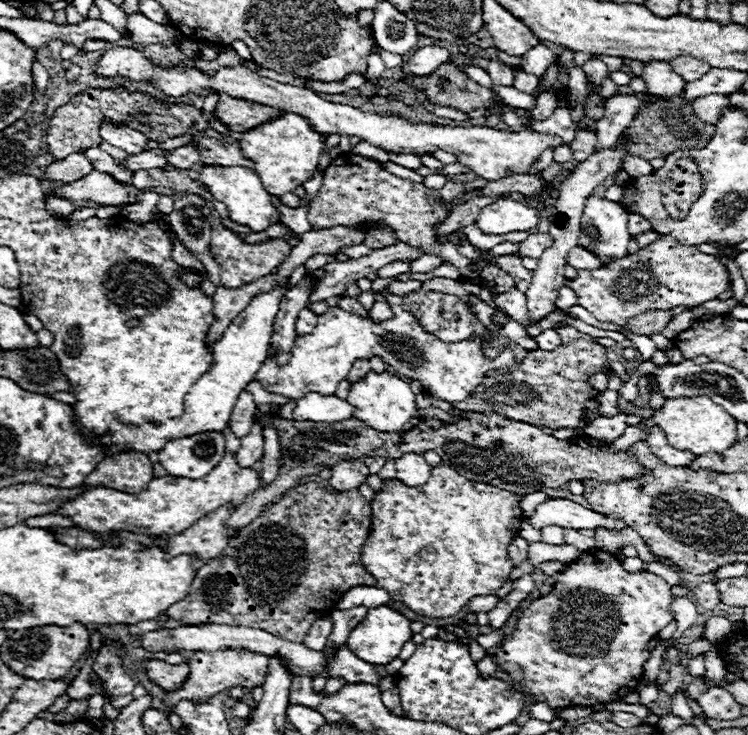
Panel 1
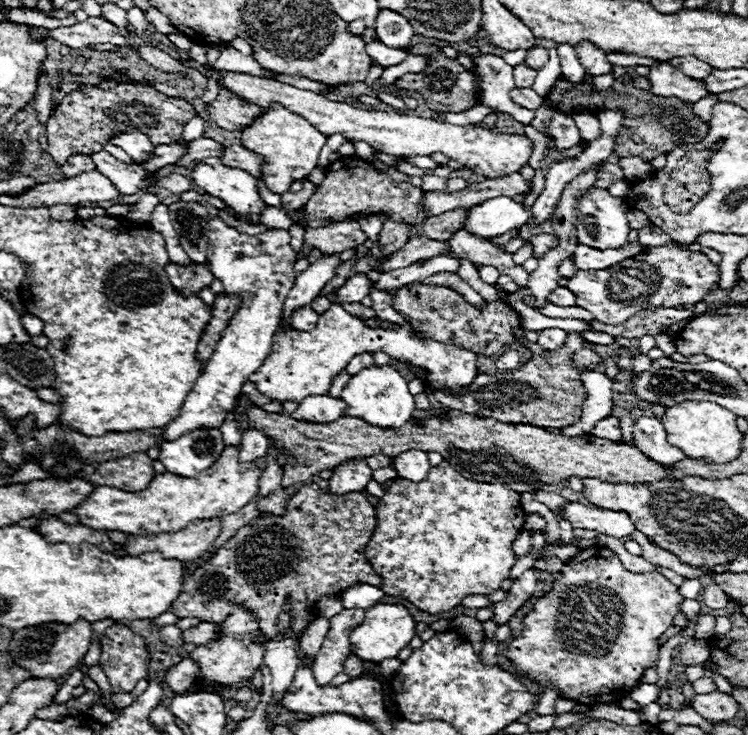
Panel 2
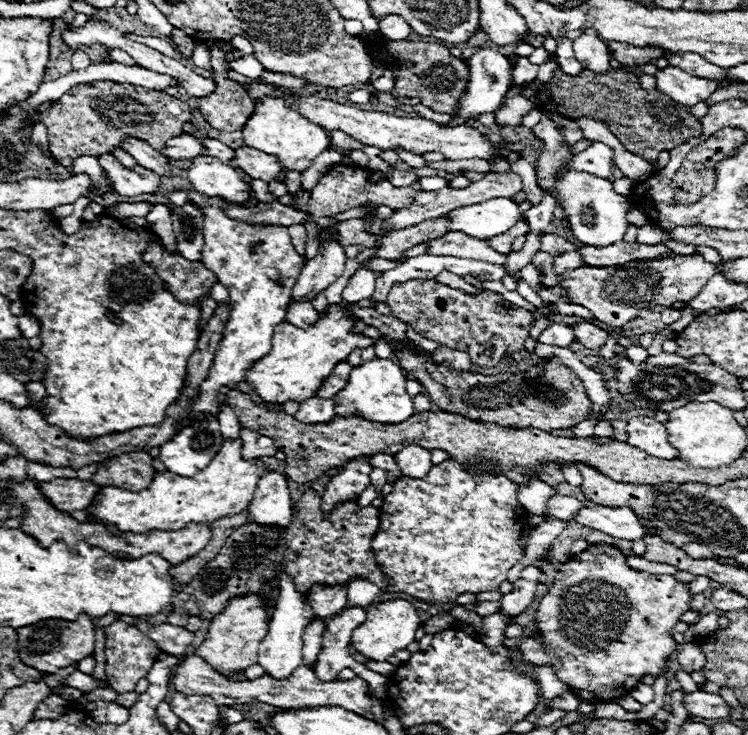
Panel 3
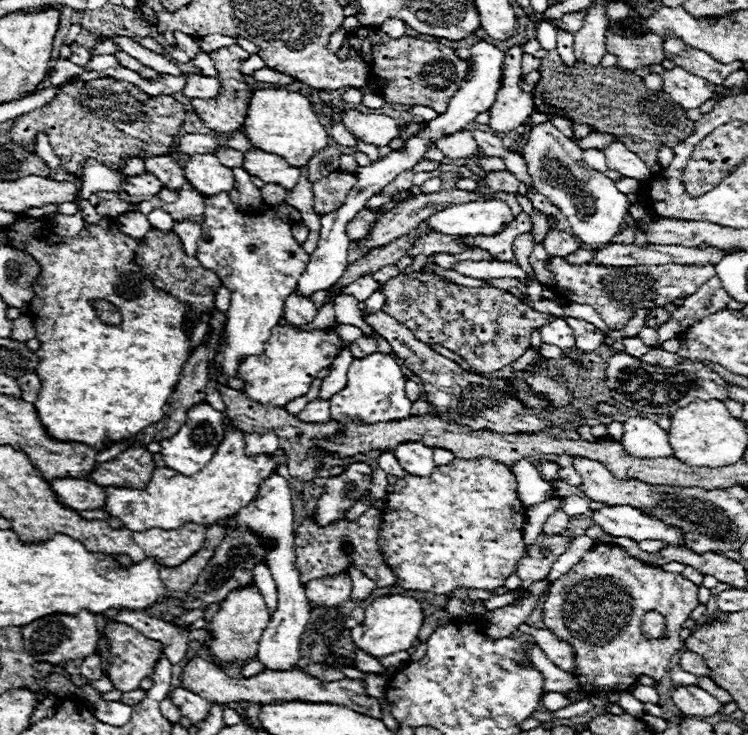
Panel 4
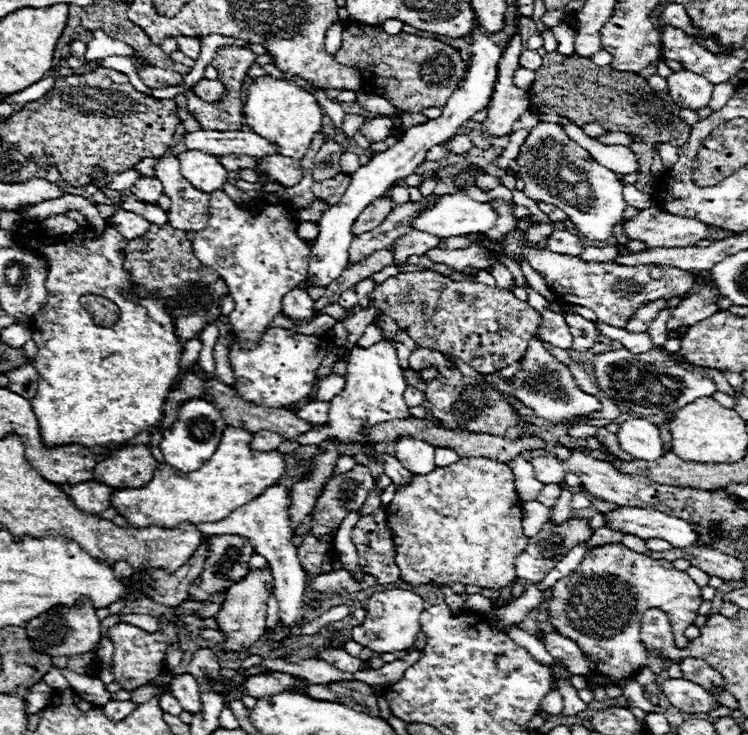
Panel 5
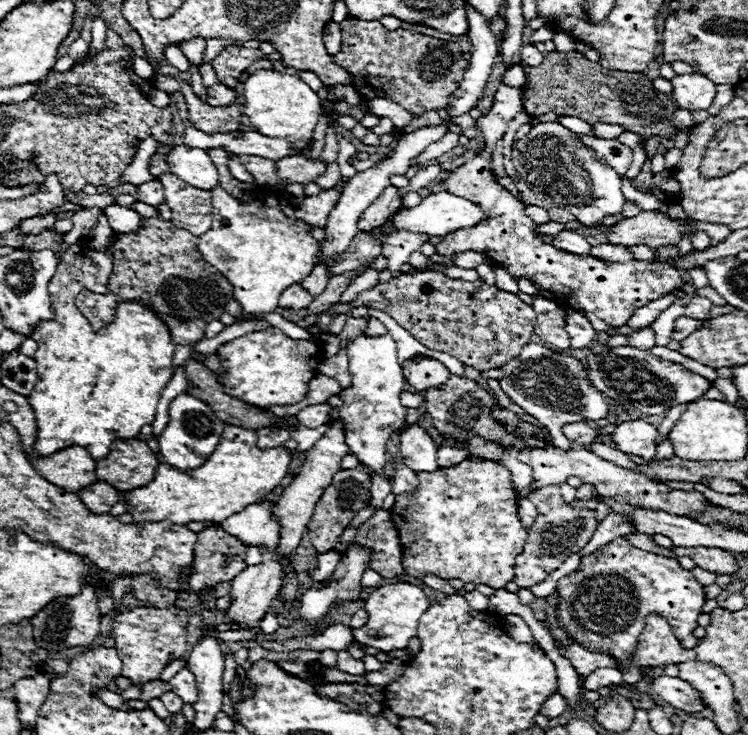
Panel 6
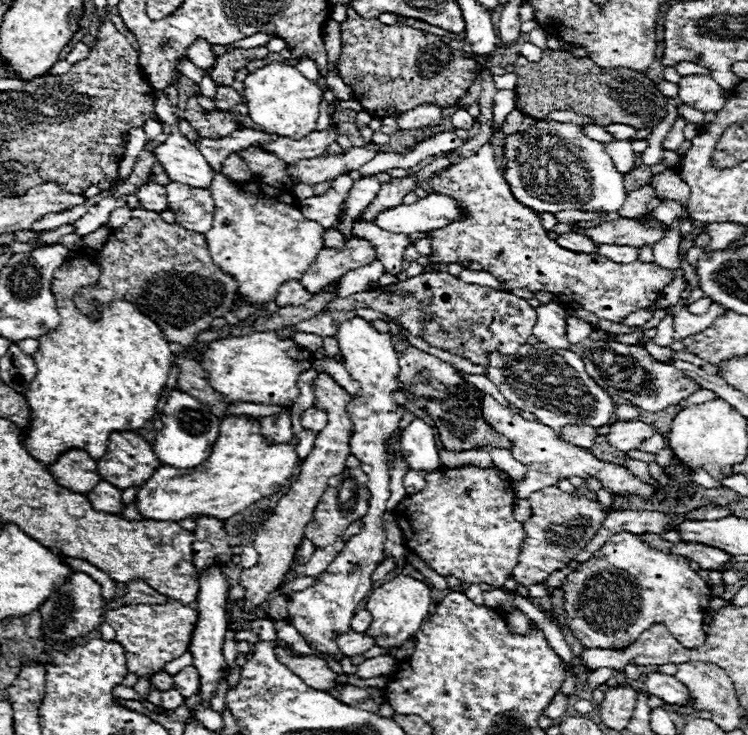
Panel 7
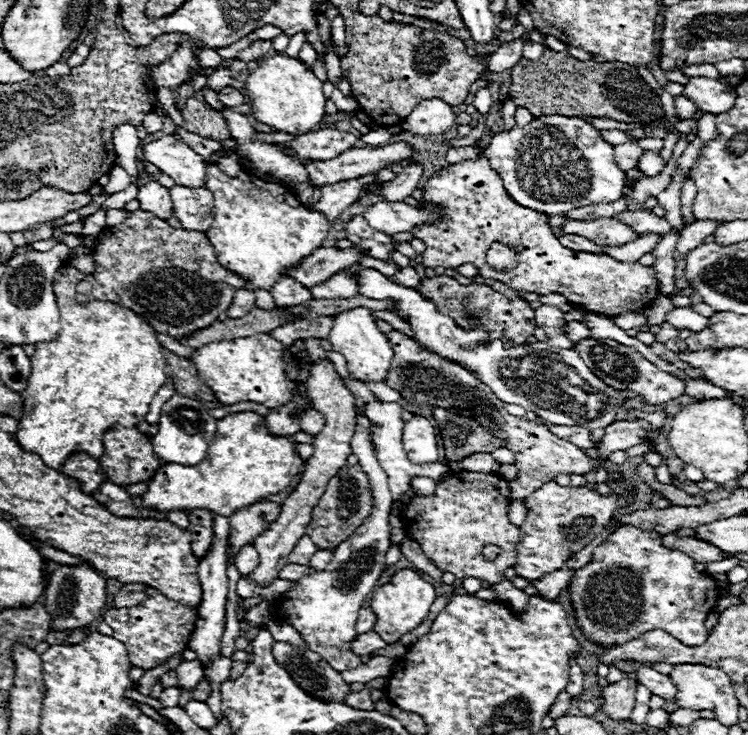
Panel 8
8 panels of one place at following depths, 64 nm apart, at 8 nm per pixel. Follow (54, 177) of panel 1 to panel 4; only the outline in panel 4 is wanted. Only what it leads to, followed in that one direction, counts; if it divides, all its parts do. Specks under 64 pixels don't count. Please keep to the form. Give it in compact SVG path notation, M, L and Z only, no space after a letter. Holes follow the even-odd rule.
M88 158L84 162L84 186L80 192L80 200L88 200L94 192L120 192L120 186L124 182L124 174L118 174L104 166L98 160Z

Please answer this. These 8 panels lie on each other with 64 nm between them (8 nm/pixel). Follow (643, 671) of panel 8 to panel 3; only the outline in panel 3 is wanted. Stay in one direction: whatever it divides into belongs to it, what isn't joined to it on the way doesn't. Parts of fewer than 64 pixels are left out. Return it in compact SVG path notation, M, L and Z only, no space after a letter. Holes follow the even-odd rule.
M692 692L692 694L686 694L684 696L684 704L686 704L686 710L694 716L700 716L700 718L728 718L732 708L726 704L726 700L720 696L720 694L708 694L708 692Z

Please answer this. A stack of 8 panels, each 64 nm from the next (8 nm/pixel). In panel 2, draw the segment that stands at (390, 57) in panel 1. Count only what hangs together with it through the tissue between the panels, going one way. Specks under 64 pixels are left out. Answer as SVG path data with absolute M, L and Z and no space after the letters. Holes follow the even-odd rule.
M370 42L370 44L368 44L368 54L370 54L378 64L382 64L384 68L396 66L396 64L404 62L406 56L408 56L408 54L404 54L402 50L392 50L392 48L384 46L382 42Z

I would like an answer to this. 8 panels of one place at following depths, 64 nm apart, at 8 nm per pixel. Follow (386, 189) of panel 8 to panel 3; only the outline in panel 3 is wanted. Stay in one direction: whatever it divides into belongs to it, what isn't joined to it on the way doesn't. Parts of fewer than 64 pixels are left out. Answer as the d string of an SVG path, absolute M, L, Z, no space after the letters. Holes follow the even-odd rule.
M354 218L354 220L344 220L340 224L336 224L336 232L338 232L338 242L342 248L350 246L350 244L360 244L360 246L374 246L378 242L376 236L368 236L364 230L364 220L362 218Z

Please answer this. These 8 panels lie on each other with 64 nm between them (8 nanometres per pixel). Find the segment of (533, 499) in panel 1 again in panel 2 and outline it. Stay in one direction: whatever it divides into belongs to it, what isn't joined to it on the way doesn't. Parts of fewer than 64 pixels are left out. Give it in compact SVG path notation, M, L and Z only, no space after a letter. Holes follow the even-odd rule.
M536 490L536 492L534 492L534 500L546 504L546 506L552 508L552 510L558 510L562 504L568 502L568 500L562 498L560 494L556 494L556 492L544 492L544 490Z

